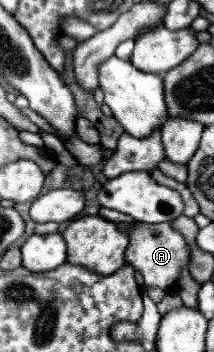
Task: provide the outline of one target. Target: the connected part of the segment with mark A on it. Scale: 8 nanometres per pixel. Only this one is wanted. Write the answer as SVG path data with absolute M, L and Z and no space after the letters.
M170 222L164 224L134 224L134 226L124 226L118 224L122 230L130 234L130 246L126 252L128 264L132 264L136 270L142 272L146 278L146 286L156 286L162 290L170 290L180 276L180 270L188 266L188 246L184 238L170 226Z

